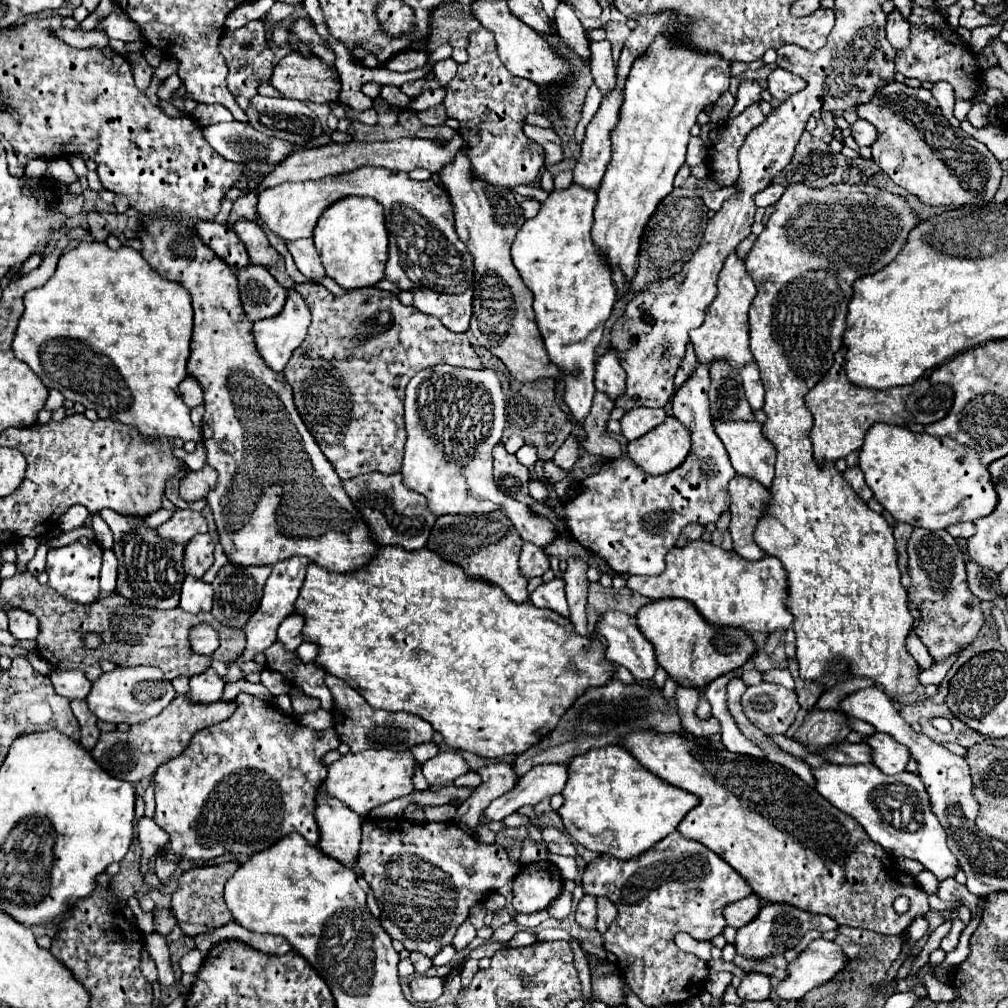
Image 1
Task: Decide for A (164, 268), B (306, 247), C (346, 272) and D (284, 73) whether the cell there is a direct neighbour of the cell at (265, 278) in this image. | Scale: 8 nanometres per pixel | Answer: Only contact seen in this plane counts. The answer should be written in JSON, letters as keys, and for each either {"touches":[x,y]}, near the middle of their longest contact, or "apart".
{"A":{"touches":[240,299]},"B":"apart","C":"apart","D":"apart"}

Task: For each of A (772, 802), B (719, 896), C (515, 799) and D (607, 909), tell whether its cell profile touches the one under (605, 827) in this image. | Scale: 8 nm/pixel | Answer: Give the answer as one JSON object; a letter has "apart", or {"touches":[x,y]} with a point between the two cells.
{"A":{"touches":[663,780]},"B":{"touches":[641,852]},"C":{"touches":[566,779]},"D":"apart"}

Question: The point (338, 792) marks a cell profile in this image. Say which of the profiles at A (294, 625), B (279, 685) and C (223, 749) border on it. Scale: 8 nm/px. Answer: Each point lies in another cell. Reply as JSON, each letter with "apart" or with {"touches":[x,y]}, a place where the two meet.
{"A":"apart","B":"apart","C":{"touches":[325,778]}}

